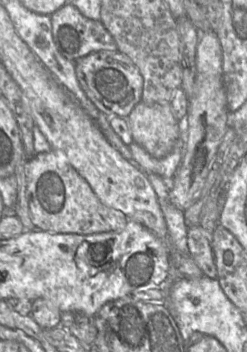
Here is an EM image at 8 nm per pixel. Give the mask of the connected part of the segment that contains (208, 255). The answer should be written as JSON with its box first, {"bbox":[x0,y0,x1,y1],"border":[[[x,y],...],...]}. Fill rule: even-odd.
{"bbox":[187,225,217,277],"border":[[[200,225],[191,226],[187,232],[188,254],[194,259],[202,273],[217,277],[217,268],[211,248],[211,234]]]}

